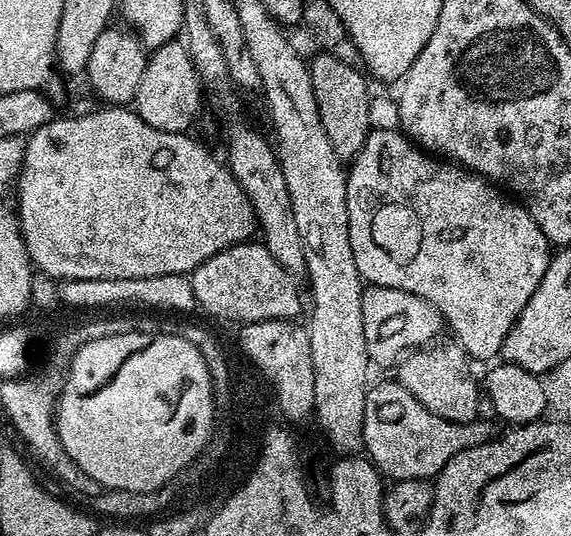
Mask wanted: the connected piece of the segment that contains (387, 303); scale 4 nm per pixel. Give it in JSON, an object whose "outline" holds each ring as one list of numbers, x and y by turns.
{"outline":[[372,284,364,287,360,300,361,326,365,332,365,346,372,365,394,365,404,354,430,345,438,337,435,335,444,331,443,315,417,294]]}

